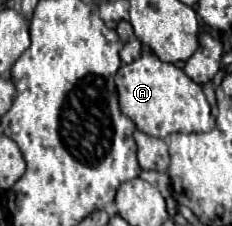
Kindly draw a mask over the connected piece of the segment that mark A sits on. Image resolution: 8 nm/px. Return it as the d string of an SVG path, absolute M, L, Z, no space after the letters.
M145 52L131 64L123 64L115 74L115 84L121 112L149 136L167 138L175 132L209 132L215 124L201 86L193 82L181 68L161 62L153 52Z

